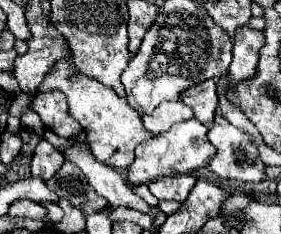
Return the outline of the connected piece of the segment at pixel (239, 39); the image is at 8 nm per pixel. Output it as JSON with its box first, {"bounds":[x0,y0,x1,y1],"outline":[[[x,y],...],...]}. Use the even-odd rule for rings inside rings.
{"bounds":[229,26,265,82],"outline":[[[247,26],[237,28],[233,36],[233,62],[229,66],[229,76],[233,82],[241,82],[255,74],[259,60],[259,48],[265,44],[261,30],[251,30]]]}

